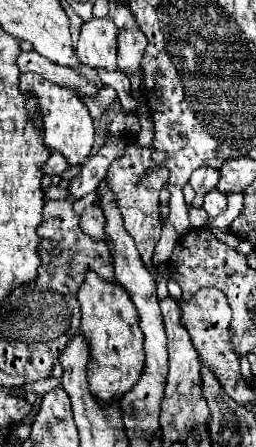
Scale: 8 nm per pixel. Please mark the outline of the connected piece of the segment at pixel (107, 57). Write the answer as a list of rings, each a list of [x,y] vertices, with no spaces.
[[[92,18],[82,24],[76,44],[78,60],[88,68],[116,70],[116,36],[118,30],[112,18]]]

